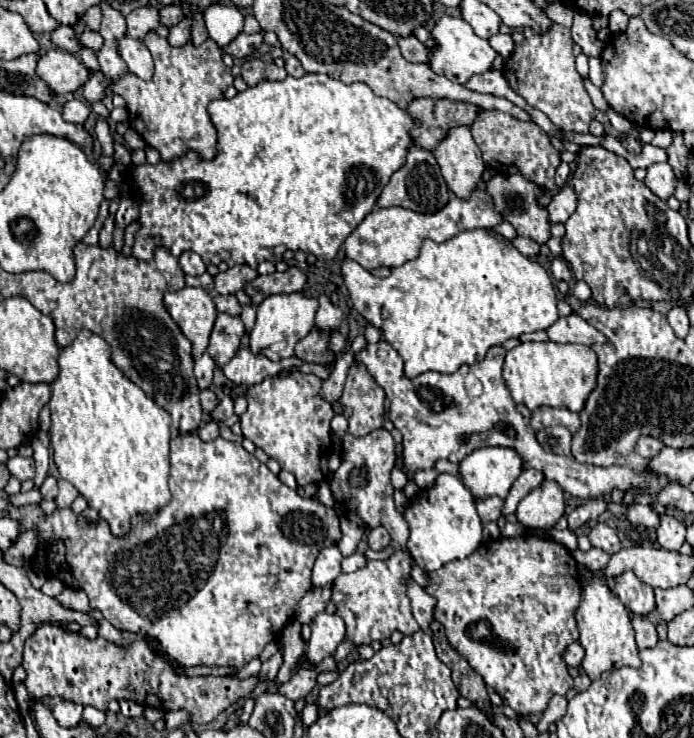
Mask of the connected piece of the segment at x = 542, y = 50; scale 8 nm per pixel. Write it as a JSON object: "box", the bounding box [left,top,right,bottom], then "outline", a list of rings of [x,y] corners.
{"box":[505,24,597,132],"outline":[[[553,24],[547,34],[533,34],[531,30],[525,30],[525,42],[515,46],[515,52],[505,64],[505,78],[531,108],[541,110],[557,128],[589,132],[589,124],[597,110],[591,104],[581,74],[575,70],[573,40],[569,28]]]}

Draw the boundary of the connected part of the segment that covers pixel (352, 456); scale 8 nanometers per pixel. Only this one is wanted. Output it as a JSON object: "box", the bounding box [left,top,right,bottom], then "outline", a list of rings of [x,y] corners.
{"box":[329,430,409,548],"outline":[[[373,430],[367,436],[343,436],[343,452],[341,452],[341,466],[339,470],[329,478],[329,488],[335,498],[335,506],[339,506],[345,512],[355,512],[367,528],[383,526],[389,530],[391,540],[405,548],[409,538],[409,526],[405,518],[395,510],[393,502],[393,486],[391,486],[391,470],[395,466],[395,440],[385,430]]]}

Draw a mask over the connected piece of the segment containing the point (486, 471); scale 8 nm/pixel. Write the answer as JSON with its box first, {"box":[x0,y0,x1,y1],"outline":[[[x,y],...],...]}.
{"box":[459,448,523,502],"outline":[[[481,448],[475,450],[473,454],[465,456],[459,462],[459,472],[461,472],[461,480],[465,484],[465,488],[473,494],[473,500],[479,502],[481,498],[491,498],[491,496],[499,496],[505,498],[511,484],[515,482],[515,478],[519,476],[519,472],[523,470],[523,460],[519,458],[519,454],[511,448]]]}

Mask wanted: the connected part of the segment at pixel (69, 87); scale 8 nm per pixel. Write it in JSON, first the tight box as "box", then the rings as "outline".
{"box":[37,50,91,94],"outline":[[[49,50],[45,56],[41,56],[37,74],[57,94],[71,94],[91,78],[89,68],[65,50]]]}

